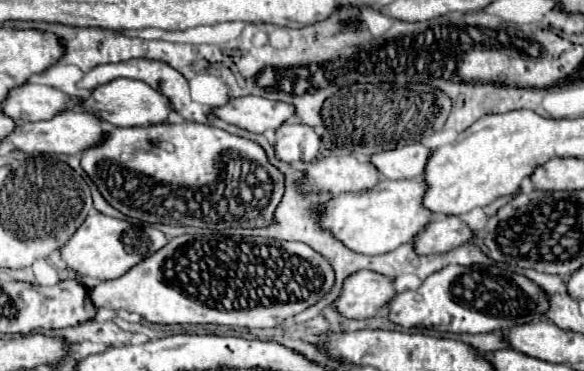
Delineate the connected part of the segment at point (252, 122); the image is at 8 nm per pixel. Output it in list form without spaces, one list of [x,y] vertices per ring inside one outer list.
[[[237,97],[211,111],[215,117],[229,125],[247,129],[251,133],[275,131],[285,119],[293,117],[295,109],[281,101],[269,101],[265,97]]]

